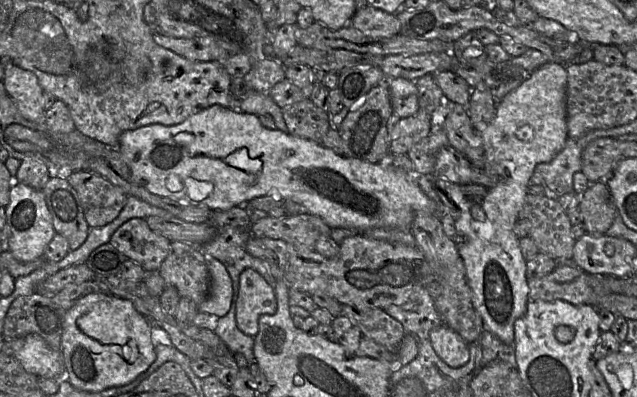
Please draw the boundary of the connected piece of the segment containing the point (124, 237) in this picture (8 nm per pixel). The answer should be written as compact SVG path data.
M143 218L130 219L120 226L109 244L141 265L146 272L158 271L172 252L171 241L152 231Z

